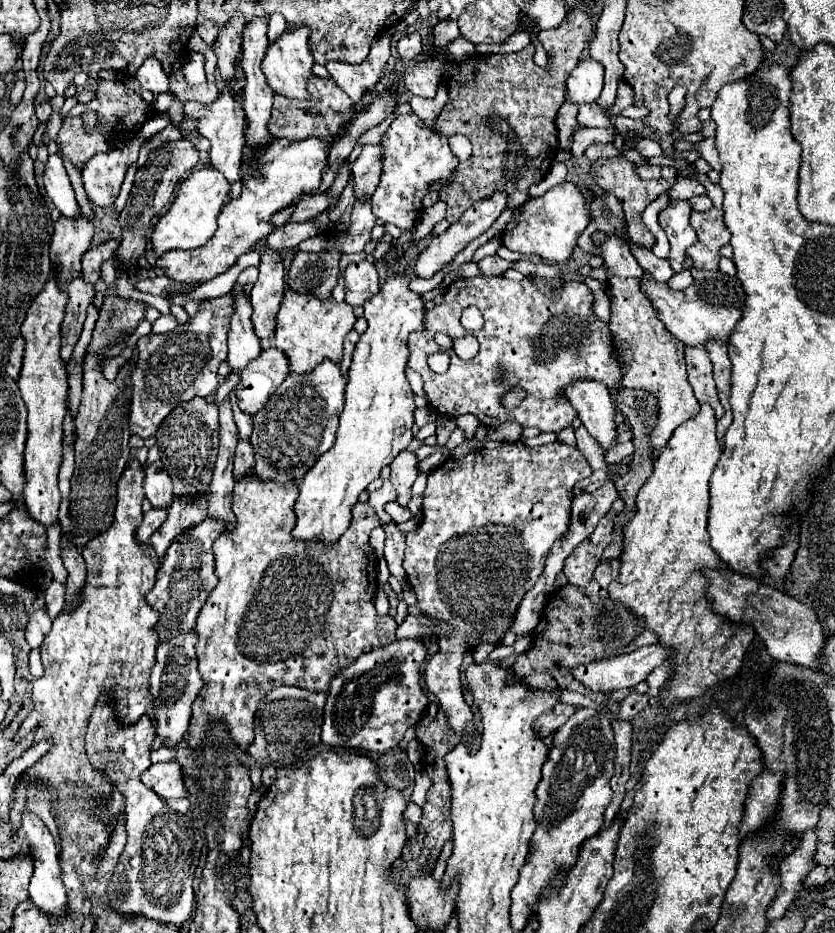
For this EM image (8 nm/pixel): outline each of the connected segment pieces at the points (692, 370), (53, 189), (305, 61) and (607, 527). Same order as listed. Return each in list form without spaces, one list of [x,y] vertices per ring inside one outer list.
[[[685,348],[685,362],[687,362],[687,376],[689,384],[693,386],[695,398],[699,402],[709,404],[715,410],[717,420],[725,414],[719,398],[717,398],[717,388],[711,376],[711,362],[707,358],[705,348]]]
[[[57,154],[49,156],[49,162],[47,162],[45,174],[43,174],[43,182],[45,182],[47,196],[53,200],[55,208],[63,216],[75,220],[75,216],[79,216],[79,206],[77,206],[75,192],[73,192],[71,182],[69,182],[69,176],[67,176],[63,162]]]
[[[301,26],[301,28],[287,28],[281,38],[269,46],[267,54],[265,54],[265,60],[261,64],[261,70],[265,72],[267,76],[267,82],[269,86],[289,98],[289,100],[309,100],[309,92],[307,92],[307,82],[309,78],[313,78],[313,56],[309,52],[309,44],[307,44],[307,38],[309,38],[309,28]]]
[[[613,512],[603,516],[601,522],[597,524],[595,532],[573,550],[569,560],[565,560],[563,574],[567,576],[569,584],[573,584],[577,588],[583,588],[583,586],[587,586],[591,582],[593,572],[597,568],[597,560],[601,558],[603,550],[607,548],[607,544],[611,540],[613,516],[615,516]]]

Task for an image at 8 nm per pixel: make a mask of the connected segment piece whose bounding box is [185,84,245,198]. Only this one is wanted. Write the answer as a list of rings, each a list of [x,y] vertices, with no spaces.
[[[225,84],[223,92],[219,94],[219,98],[209,108],[203,108],[201,104],[191,102],[185,108],[185,114],[197,118],[197,128],[199,128],[201,136],[205,136],[211,142],[211,150],[209,150],[211,166],[217,168],[221,174],[225,174],[227,182],[231,184],[229,198],[237,198],[241,194],[241,148],[243,148],[243,142],[245,142],[245,138],[243,138],[245,112],[243,112],[243,106],[239,104],[235,92],[229,92],[229,88]]]

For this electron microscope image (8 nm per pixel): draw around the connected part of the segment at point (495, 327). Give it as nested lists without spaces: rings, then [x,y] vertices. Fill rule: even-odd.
[[[487,276],[459,278],[447,288],[447,292],[443,296],[443,304],[435,306],[433,310],[429,310],[425,314],[425,330],[413,332],[409,336],[407,366],[423,376],[423,382],[425,382],[423,390],[427,394],[429,404],[437,412],[441,412],[449,418],[455,418],[459,414],[475,414],[485,428],[495,428],[503,422],[515,420],[521,426],[535,426],[541,432],[559,432],[559,430],[571,426],[571,422],[577,416],[577,412],[573,410],[573,406],[569,404],[569,400],[563,394],[567,384],[571,384],[573,380],[579,380],[579,378],[587,378],[587,380],[603,382],[609,390],[619,388],[621,372],[619,372],[619,364],[613,356],[609,338],[611,336],[609,336],[607,324],[597,320],[597,316],[593,314],[593,294],[585,282],[569,282],[563,278],[553,278],[553,280],[523,278],[521,282],[511,282],[507,278],[487,278]],[[467,306],[477,306],[485,318],[485,326],[475,332],[475,338],[479,340],[479,346],[481,346],[479,354],[465,362],[451,350],[449,352],[449,356],[451,356],[449,370],[445,374],[435,374],[427,366],[427,356],[439,350],[433,336],[437,332],[449,334],[453,340],[463,336],[465,330],[459,324],[459,318]],[[513,386],[521,386],[527,392],[527,398],[521,402],[521,406],[507,410],[501,406],[501,396],[503,396],[503,392],[507,392],[507,388],[513,388]]]

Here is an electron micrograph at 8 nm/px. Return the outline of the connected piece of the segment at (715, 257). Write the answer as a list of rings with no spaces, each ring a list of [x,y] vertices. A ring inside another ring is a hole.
[[[711,208],[707,212],[691,212],[691,226],[696,230],[697,244],[689,248],[689,256],[697,270],[717,270],[721,248],[729,244],[729,230],[723,224],[723,210]]]

